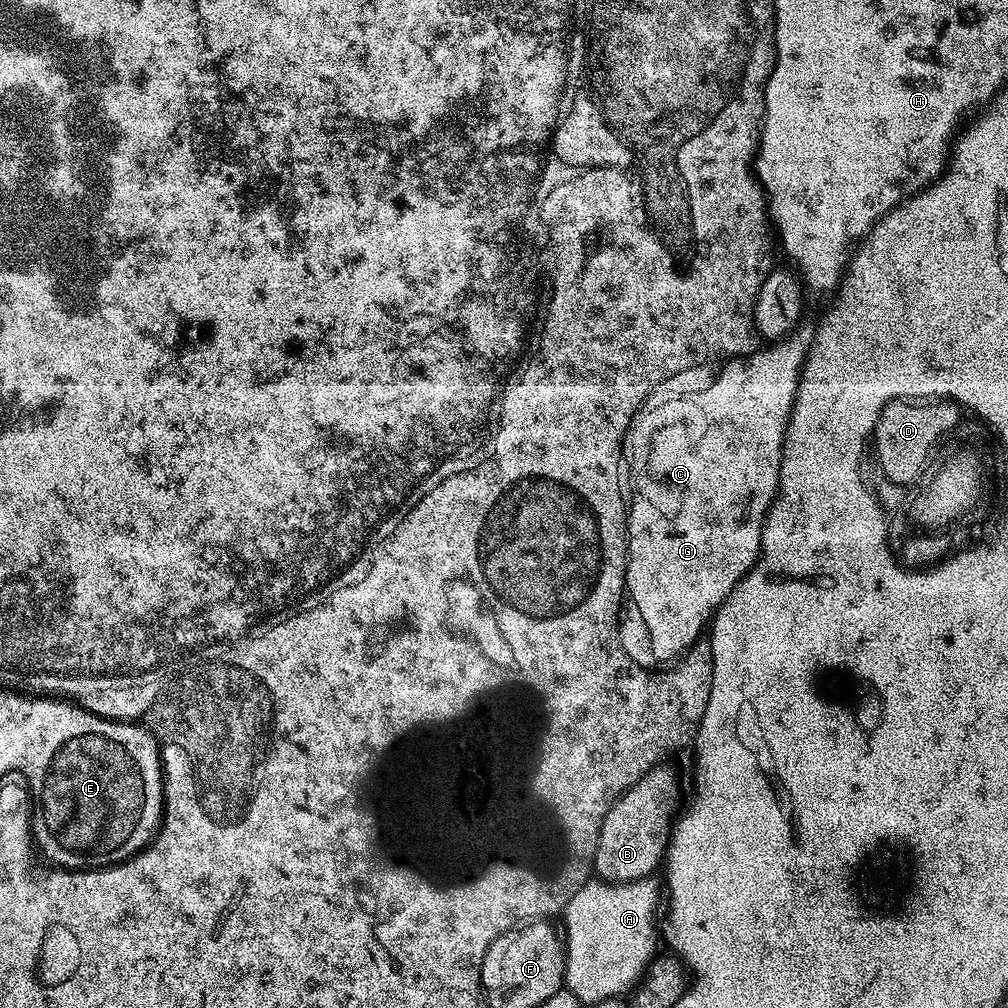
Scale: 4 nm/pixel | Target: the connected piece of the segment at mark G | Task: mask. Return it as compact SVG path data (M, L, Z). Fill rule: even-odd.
M807 322L801 323L791 335L782 340L777 340L771 346L761 347L749 356L727 361L720 374L706 387L702 386L697 389L700 393L700 402L704 400L704 406L708 402L708 414L710 418L716 416L716 446L720 450L720 460L716 460L716 472L710 474L710 486L706 484L700 500L698 496L688 496L688 502L684 504L684 512L680 514L678 522L668 528L666 532L660 534L649 534L648 532L639 533L638 539L632 538L628 541L628 569L622 574L623 581L626 583L626 594L632 598L645 628L648 630L648 642L653 656L658 660L673 661L687 653L688 649L705 635L706 629L711 625L712 618L719 608L724 604L724 599L738 586L738 582L747 574L751 568L756 565L760 558L760 543L762 542L764 519L768 517L772 503L775 502L780 490L780 467L782 466L782 450L784 449L784 435L788 432L788 423L792 417L792 408L796 405L796 392L800 389L802 381L802 369L808 361L808 351L812 349L814 339L813 325Z

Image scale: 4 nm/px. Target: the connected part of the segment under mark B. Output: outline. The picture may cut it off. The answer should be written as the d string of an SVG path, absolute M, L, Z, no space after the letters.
M656 770L645 776L612 803L610 823L601 832L596 847L594 872L601 881L629 884L632 880L651 877L651 872L655 868L657 871L661 865L666 852L664 839L670 828L670 819L668 820L668 808L664 805L664 788L660 785L667 782L668 776L660 771Z

